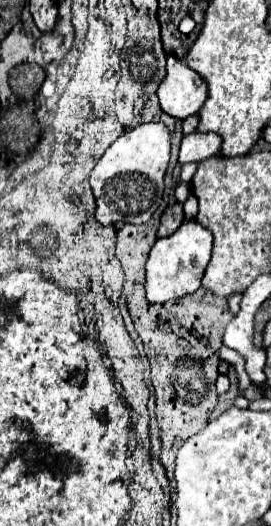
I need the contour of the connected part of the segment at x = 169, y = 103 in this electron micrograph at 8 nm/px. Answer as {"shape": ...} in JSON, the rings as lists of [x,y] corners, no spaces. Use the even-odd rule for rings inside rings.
{"shape":[[[169,55],[167,75],[157,87],[157,97],[161,109],[167,115],[175,119],[185,119],[201,109],[207,97],[207,89],[205,89],[205,81],[201,81],[201,77],[193,73],[193,69],[189,69],[177,57]]]}

